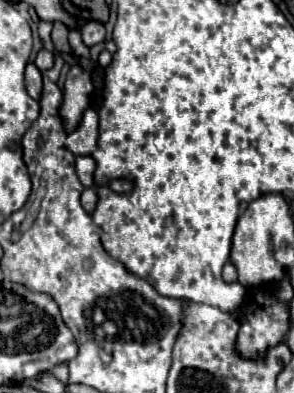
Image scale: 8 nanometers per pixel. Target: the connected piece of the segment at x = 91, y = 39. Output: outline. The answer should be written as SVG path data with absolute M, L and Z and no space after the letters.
M87 22L83 28L81 28L81 36L83 36L83 42L87 46L93 46L93 44L99 44L105 40L105 26L101 22Z

